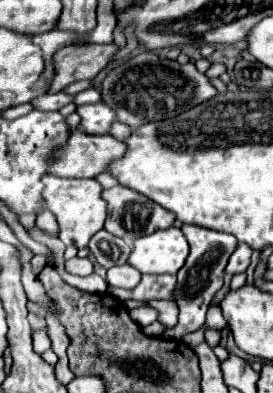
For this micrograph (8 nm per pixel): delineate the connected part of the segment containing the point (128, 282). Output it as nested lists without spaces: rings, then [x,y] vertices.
[[[118,265],[118,267],[108,269],[106,281],[108,281],[108,285],[114,285],[114,287],[132,289],[140,281],[140,271],[136,271],[132,265]]]

